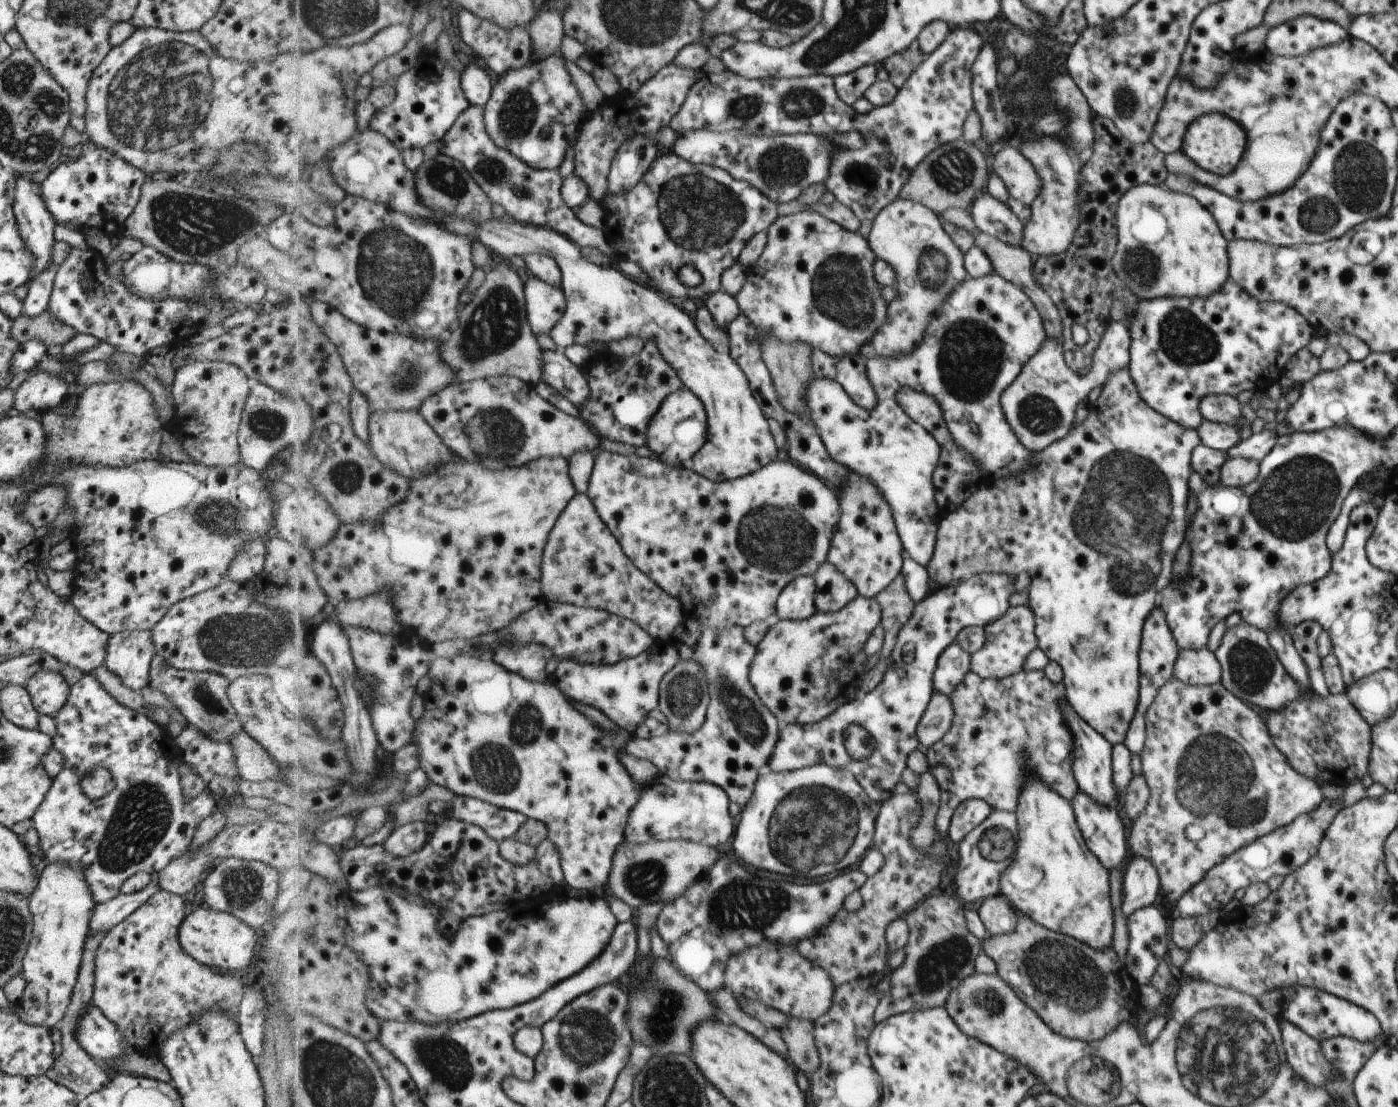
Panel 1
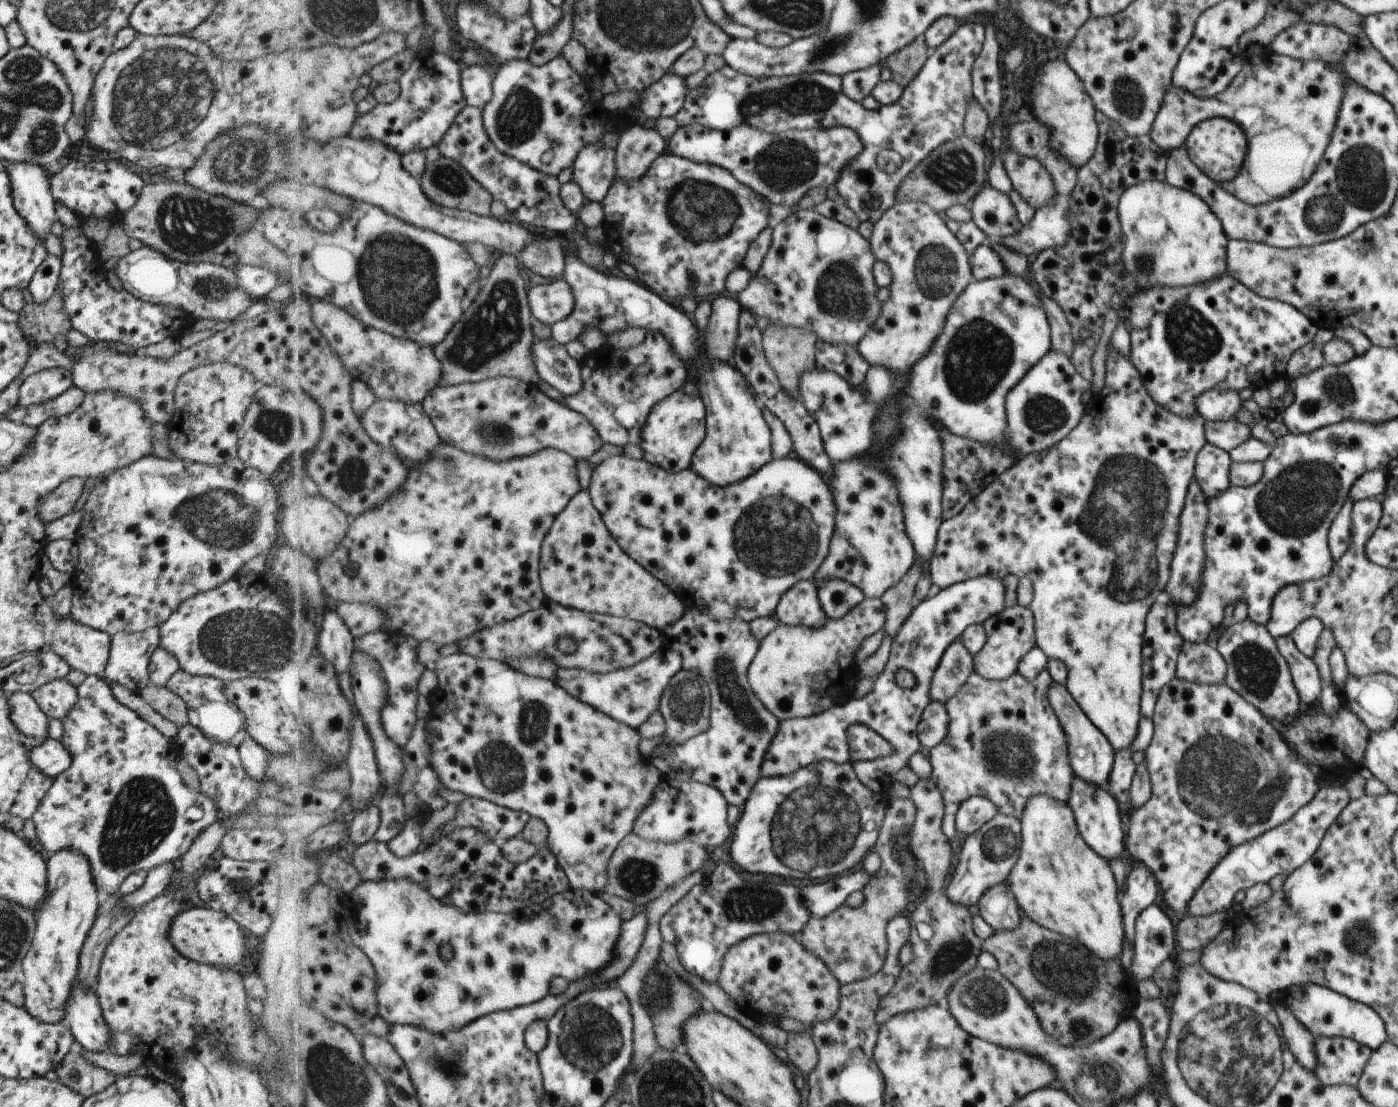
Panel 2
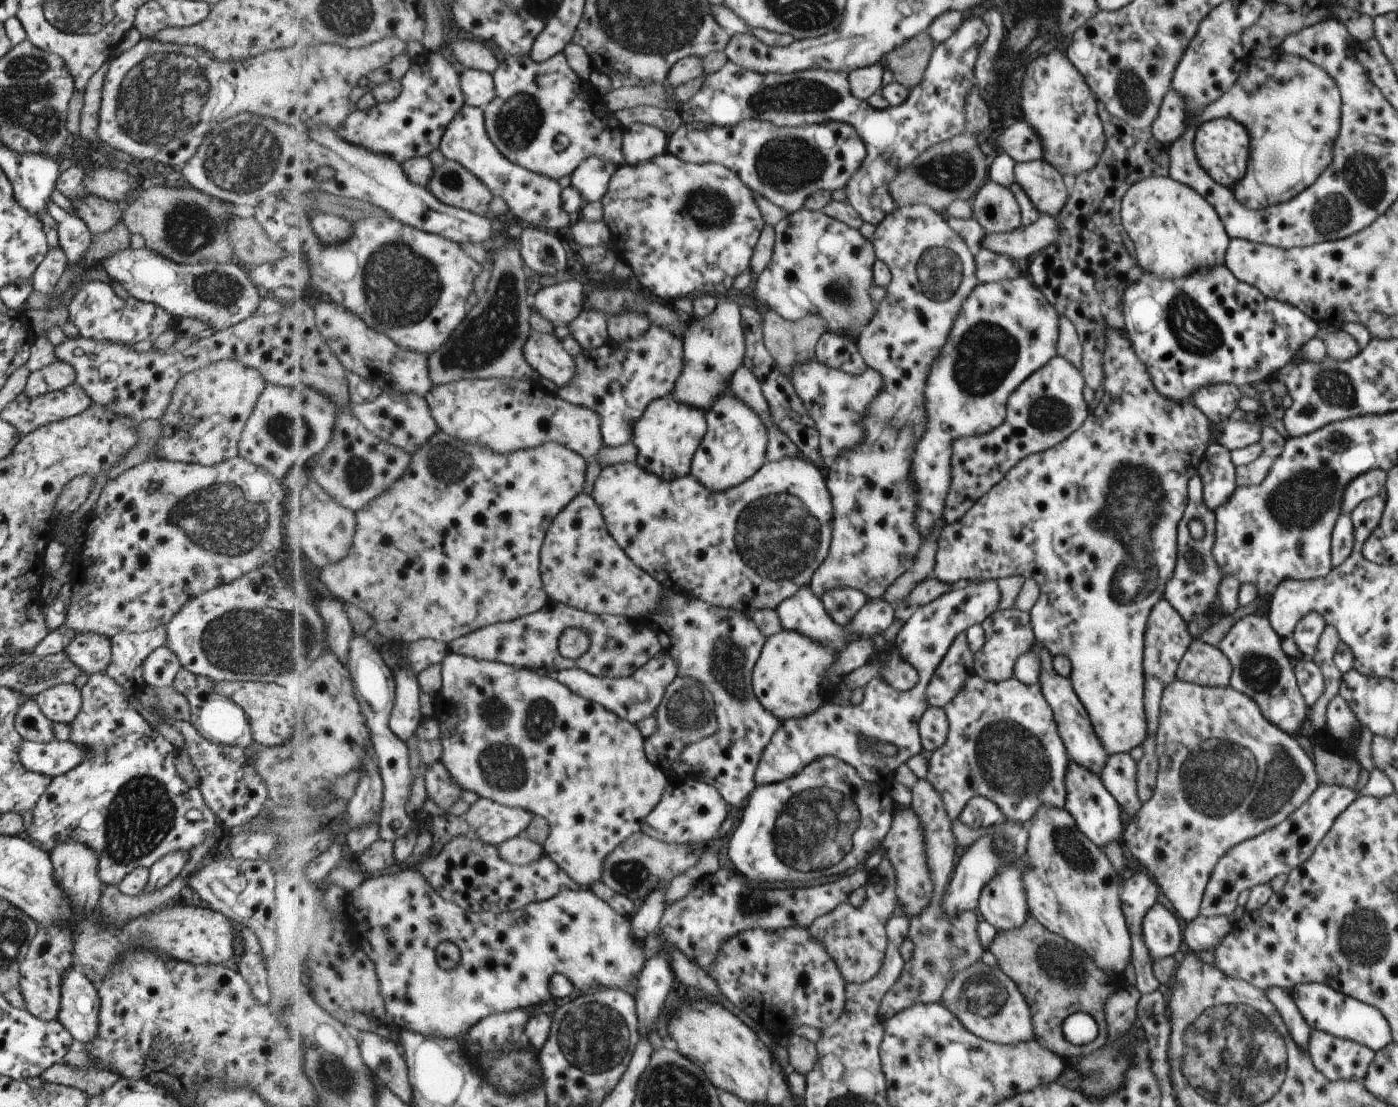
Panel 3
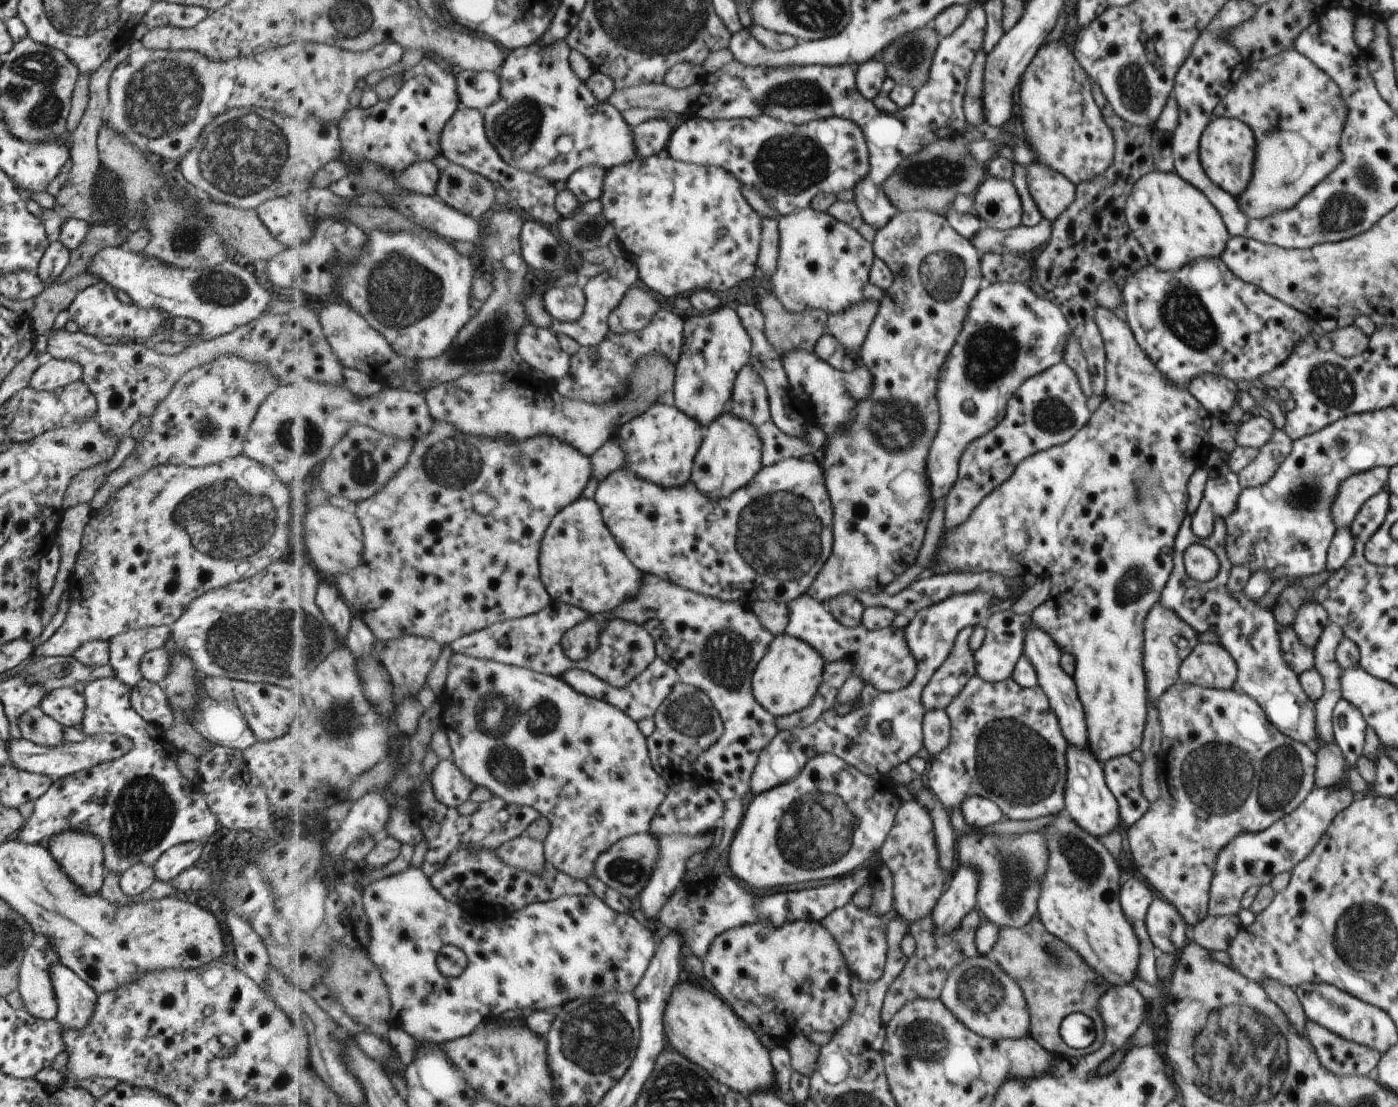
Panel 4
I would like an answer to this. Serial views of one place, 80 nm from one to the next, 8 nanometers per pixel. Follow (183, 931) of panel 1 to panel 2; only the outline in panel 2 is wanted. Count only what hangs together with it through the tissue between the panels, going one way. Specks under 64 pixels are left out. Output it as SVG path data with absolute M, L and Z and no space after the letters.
M192 906L174 916L166 937L172 947L187 960L211 966L234 967L247 954L246 937L239 927L241 926L223 911L215 911L207 906Z

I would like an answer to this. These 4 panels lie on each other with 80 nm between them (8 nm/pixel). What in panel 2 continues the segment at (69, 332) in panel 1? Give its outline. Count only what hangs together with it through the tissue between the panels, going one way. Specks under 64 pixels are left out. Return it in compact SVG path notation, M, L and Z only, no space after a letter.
M61 286L42 303L24 304L18 312L18 325L29 343L51 343L72 328L69 317L62 311Z

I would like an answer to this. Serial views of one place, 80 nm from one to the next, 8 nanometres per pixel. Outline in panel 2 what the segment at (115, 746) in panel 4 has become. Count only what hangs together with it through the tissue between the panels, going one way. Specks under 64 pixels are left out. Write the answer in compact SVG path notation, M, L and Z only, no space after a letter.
M45 739L33 747L28 759L30 763L45 776L54 779L71 764L69 751L62 745L61 741Z

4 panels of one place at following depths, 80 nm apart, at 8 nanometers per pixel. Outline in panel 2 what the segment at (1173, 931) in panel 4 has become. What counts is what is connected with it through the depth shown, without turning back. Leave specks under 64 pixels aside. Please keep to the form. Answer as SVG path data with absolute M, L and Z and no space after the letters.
M1156 904L1140 912L1135 922L1133 956L1131 963L1132 982L1148 979L1156 968L1171 956L1175 948L1173 924Z

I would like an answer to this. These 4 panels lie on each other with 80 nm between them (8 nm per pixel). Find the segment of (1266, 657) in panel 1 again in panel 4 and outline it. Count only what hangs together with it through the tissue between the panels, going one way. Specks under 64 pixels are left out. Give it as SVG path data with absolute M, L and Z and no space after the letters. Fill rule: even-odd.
M1201 468L1192 474L1193 480L1188 480L1189 516L1184 516L1185 524L1180 524L1181 532L1176 533L1172 574L1168 577L1167 584L1160 593L1159 603L1163 608L1175 612L1179 619L1190 626L1196 634L1207 630L1215 632L1219 638L1219 645L1223 646L1225 652L1236 662L1237 676L1232 690L1244 693L1255 700L1257 705L1264 710L1268 721L1281 733L1287 734L1292 740L1299 740L1301 744L1310 746L1315 751L1315 748L1321 748L1324 742L1319 742L1319 738L1315 734L1314 702L1301 689L1299 677L1281 654L1279 628L1271 616L1271 611L1261 608L1256 601L1249 600L1243 591L1231 596L1225 588L1231 564L1225 556L1223 519L1213 518L1212 532L1205 540L1199 540L1191 532L1191 516L1202 500L1207 472ZM1191 544L1204 545L1219 558L1220 569L1212 580L1197 582L1197 580L1187 577L1182 555Z

